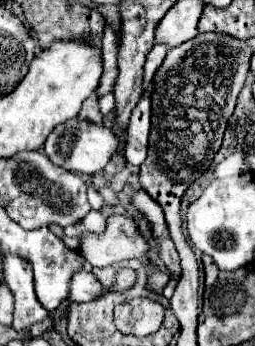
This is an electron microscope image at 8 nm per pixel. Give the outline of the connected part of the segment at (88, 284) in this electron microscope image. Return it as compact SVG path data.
M79 270L73 274L69 282L69 300L71 302L89 302L95 296L99 296L105 288L99 284L99 280L85 270Z

